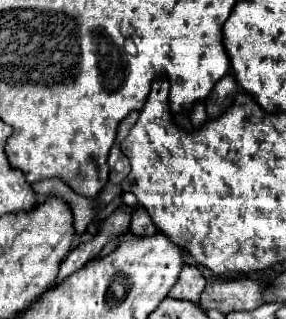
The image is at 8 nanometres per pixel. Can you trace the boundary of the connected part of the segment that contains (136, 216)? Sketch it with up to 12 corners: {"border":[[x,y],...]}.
{"border":[[134,207],[130,219],[130,233],[152,235],[152,223],[144,207]]}

